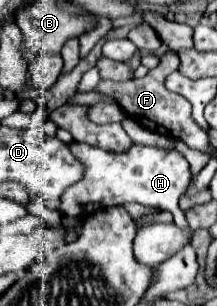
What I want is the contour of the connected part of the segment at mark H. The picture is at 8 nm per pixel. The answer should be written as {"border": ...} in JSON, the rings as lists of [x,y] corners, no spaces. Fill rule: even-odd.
{"border":[[[73,141],[69,145],[73,157],[77,157],[85,171],[83,179],[71,185],[63,195],[59,203],[59,213],[65,217],[79,217],[89,215],[103,207],[122,206],[134,218],[152,211],[171,211],[174,223],[181,229],[188,229],[189,224],[184,212],[179,208],[179,197],[187,191],[187,185],[191,181],[191,171],[187,159],[177,151],[167,151],[159,147],[147,147],[147,145],[131,145],[123,153],[109,153],[99,147],[77,143]]]}

